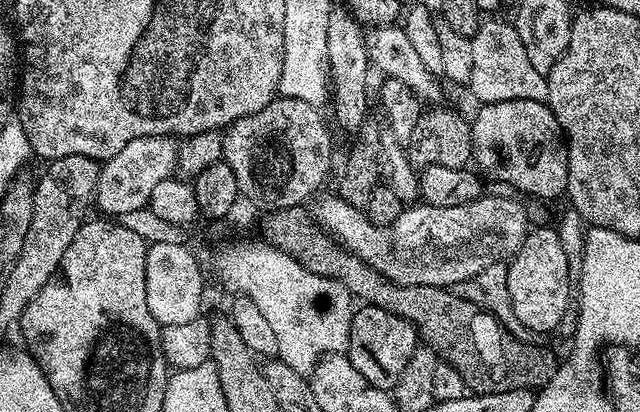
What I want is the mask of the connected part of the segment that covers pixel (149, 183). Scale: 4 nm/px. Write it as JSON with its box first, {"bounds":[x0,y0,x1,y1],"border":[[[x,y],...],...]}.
{"bounds":[95,135,178,217],"border":[[[171,135],[138,137],[122,145],[114,157],[103,160],[96,182],[95,210],[108,217],[128,217],[135,211],[144,211],[150,201],[150,193],[160,182],[173,178],[178,171],[178,143]]]}

